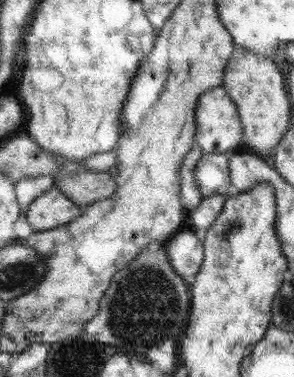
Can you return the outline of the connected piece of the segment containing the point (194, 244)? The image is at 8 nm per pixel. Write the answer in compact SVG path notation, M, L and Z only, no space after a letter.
M177 232L165 242L168 260L174 271L180 275L187 285L196 281L201 264L204 260L202 242L190 232Z

